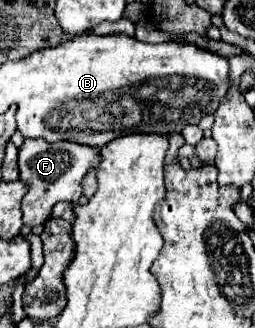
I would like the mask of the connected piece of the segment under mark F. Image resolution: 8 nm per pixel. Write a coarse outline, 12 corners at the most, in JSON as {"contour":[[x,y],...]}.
{"contour":[[26,139],[18,153],[24,225],[78,203],[100,149]]}

